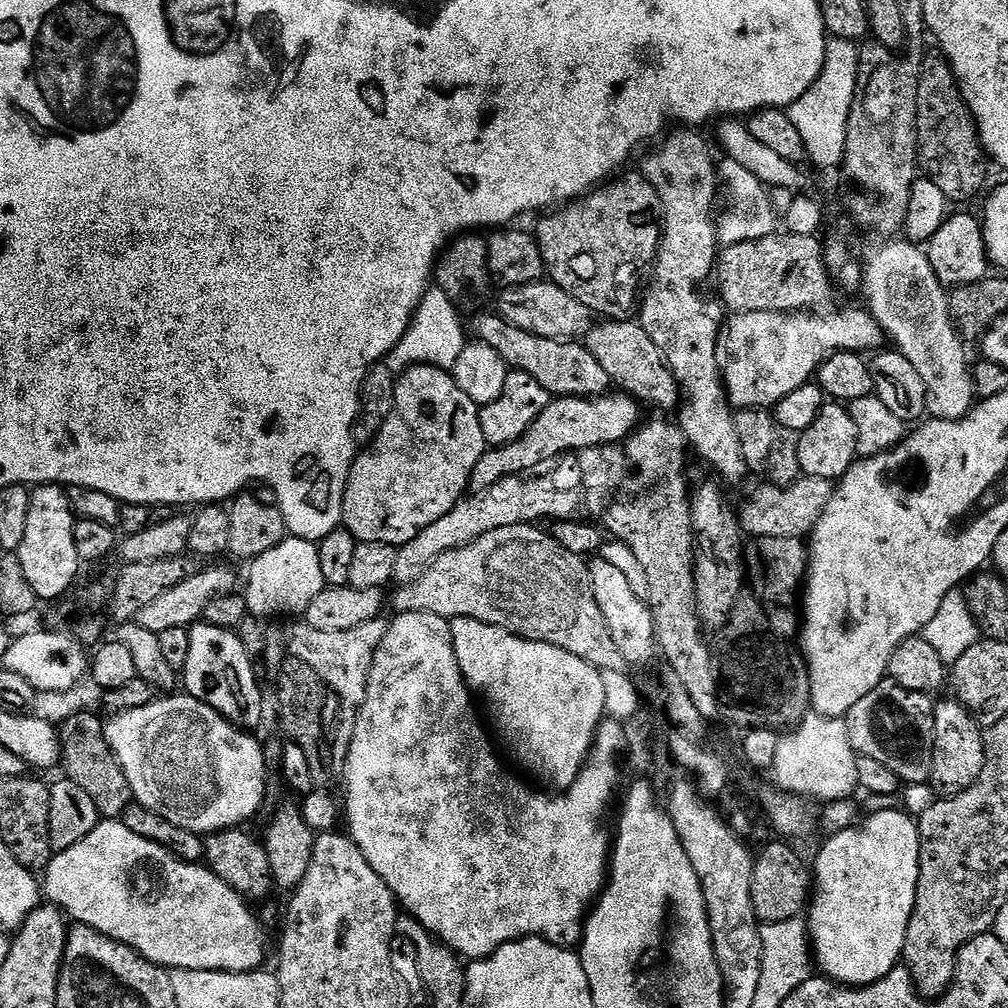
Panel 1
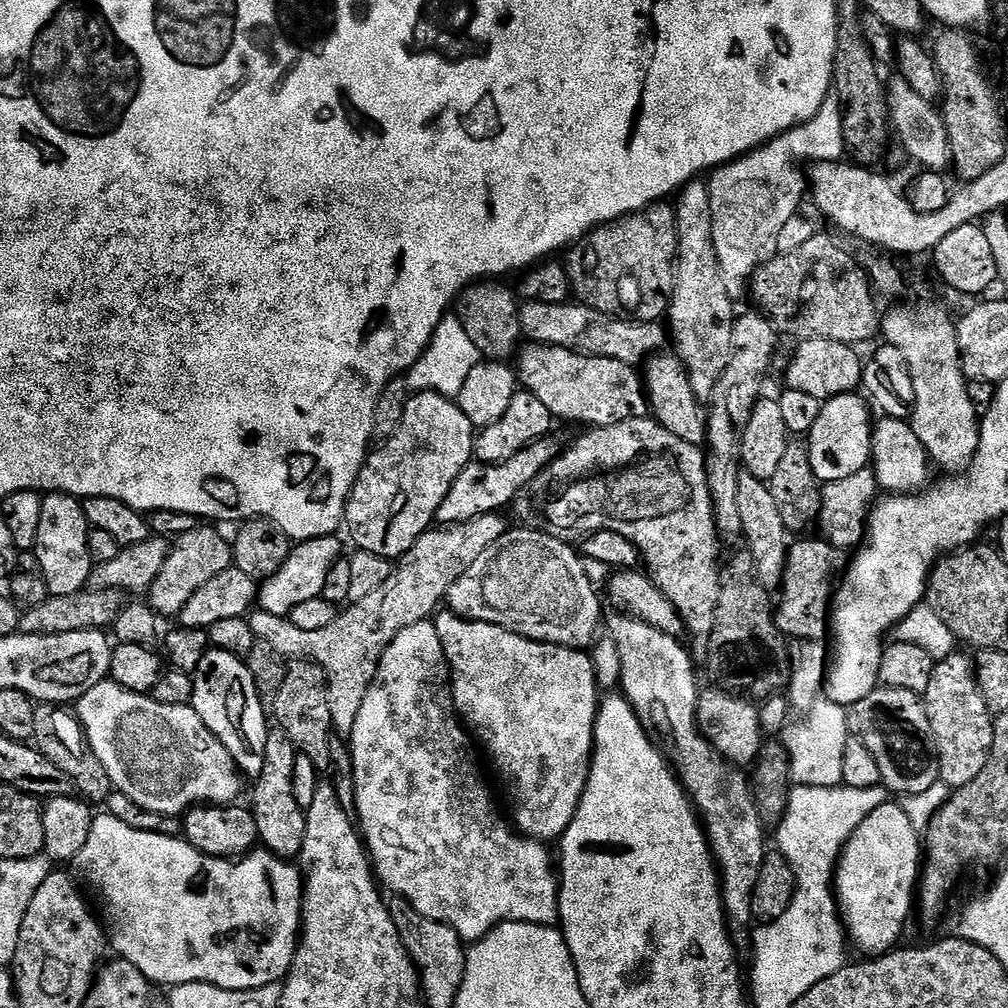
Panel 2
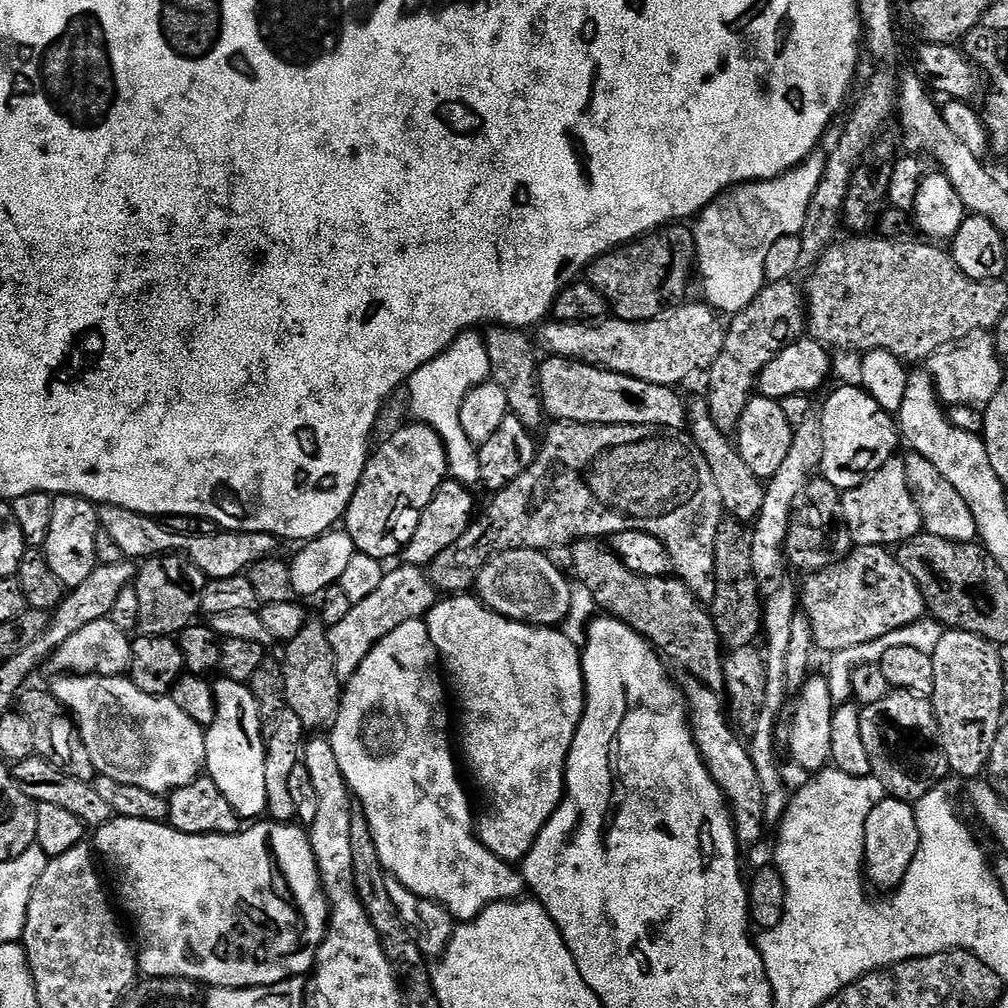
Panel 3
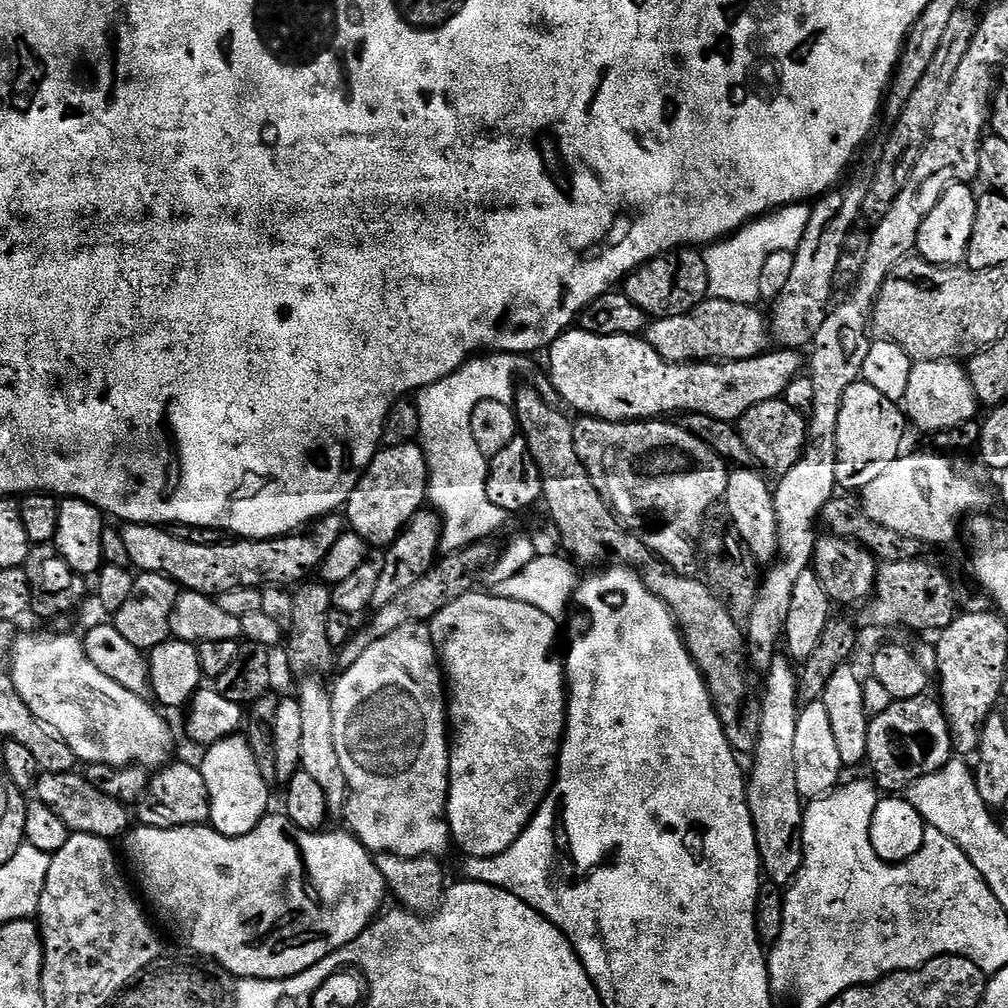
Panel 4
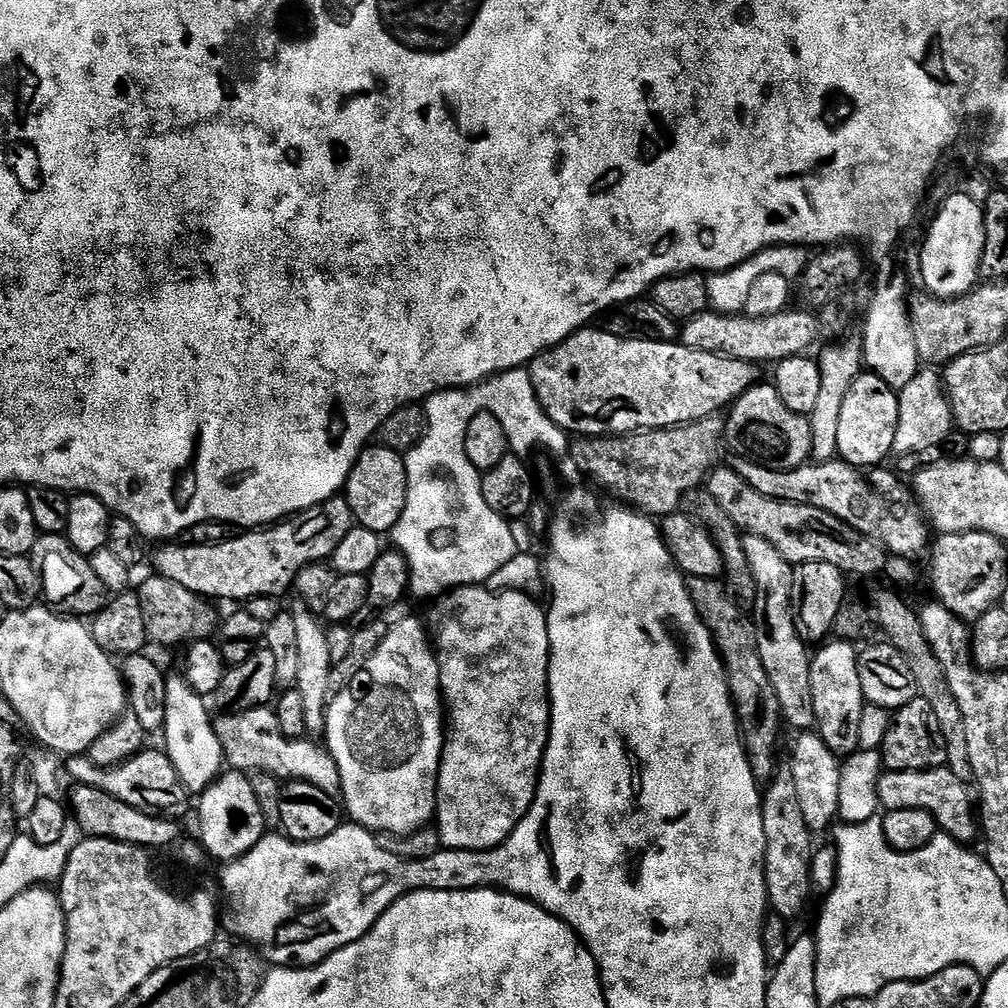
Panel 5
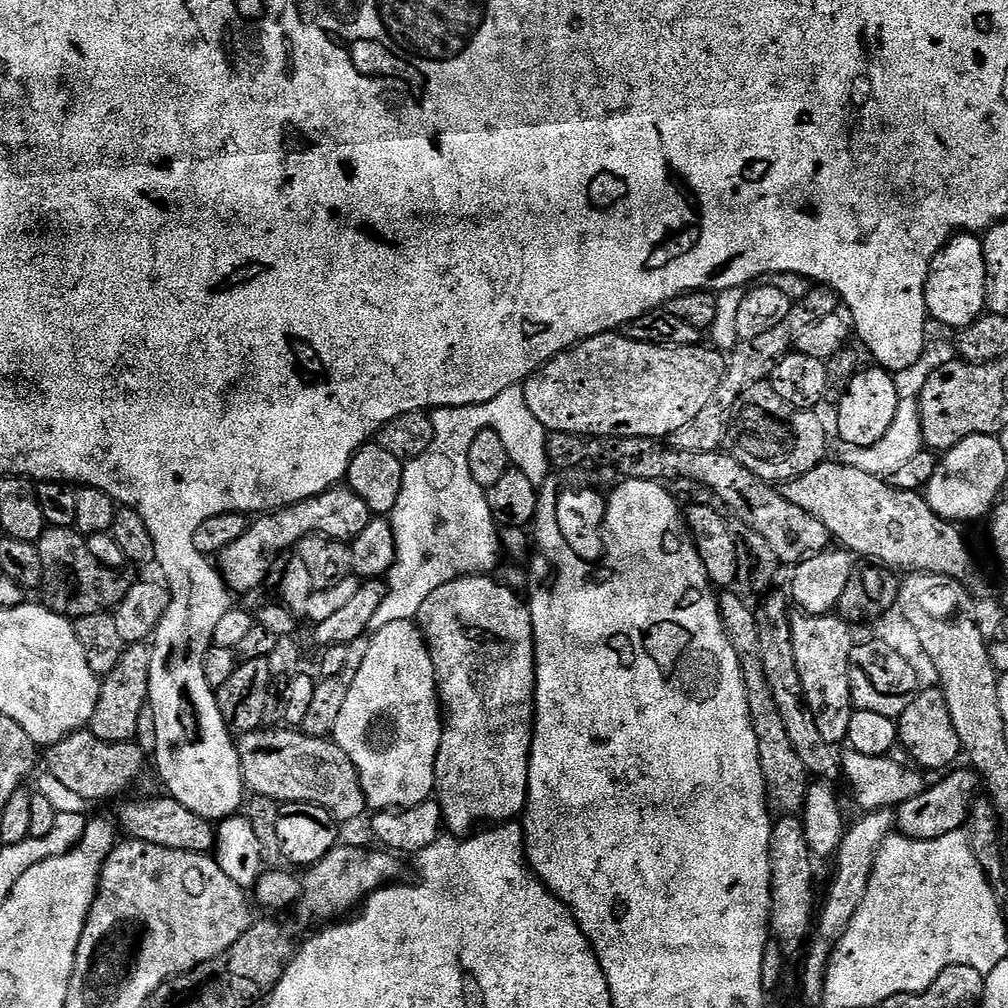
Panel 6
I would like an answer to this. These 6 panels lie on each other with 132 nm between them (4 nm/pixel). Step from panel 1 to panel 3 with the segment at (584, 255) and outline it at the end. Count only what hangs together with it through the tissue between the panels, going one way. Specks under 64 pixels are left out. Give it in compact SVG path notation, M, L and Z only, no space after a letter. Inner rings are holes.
M676 226L671 229L672 236L652 234L643 242L633 242L623 250L608 252L604 256L599 256L592 263L592 267L587 269L587 283L594 285L605 296L611 311L612 308L616 311L613 312L615 319L652 320L655 316L664 313L666 305L671 301L668 299L675 292L683 290L684 284L680 280L656 280L656 272L652 269L655 264L660 268L668 268L672 260L680 260L681 266L684 267L680 272L681 278L688 280L692 274L694 276L692 267L697 259L695 238L688 228L687 230L684 228L687 227ZM690 266L692 272L688 269Z

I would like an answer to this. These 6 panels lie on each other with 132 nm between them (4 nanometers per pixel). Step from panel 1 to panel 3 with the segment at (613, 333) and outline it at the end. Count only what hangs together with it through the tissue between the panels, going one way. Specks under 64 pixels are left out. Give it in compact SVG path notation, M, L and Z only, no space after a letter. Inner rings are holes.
M700 398L700 401L690 408L690 422L692 428L691 439L702 450L702 454L708 460L710 470L714 474L714 486L718 486L718 494L722 494L724 511L729 517L733 516L736 522L755 522L762 510L765 492L765 481L759 480L746 466L742 454L736 449L733 437L727 432L718 430L718 426L712 421L708 413L707 399Z

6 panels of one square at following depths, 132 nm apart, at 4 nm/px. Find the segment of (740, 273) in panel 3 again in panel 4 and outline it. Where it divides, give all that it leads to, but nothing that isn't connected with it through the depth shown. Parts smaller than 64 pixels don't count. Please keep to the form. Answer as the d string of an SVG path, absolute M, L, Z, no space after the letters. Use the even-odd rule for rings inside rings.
M804 202L789 204L746 223L729 237L715 241L704 251L708 293L711 299L755 305L759 301L759 275L763 263L774 253L795 253L809 225L811 207Z

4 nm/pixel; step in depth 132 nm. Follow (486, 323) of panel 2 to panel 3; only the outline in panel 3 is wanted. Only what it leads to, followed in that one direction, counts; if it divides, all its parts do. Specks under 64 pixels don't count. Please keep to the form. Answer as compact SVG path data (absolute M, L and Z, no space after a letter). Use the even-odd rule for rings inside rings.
M492 326L483 333L486 354L490 354L492 367L491 379L506 393L506 402L511 415L524 423L530 430L536 430L543 420L546 420L544 399L540 396L540 366L536 360L538 348L535 343L528 341L529 333L519 328Z

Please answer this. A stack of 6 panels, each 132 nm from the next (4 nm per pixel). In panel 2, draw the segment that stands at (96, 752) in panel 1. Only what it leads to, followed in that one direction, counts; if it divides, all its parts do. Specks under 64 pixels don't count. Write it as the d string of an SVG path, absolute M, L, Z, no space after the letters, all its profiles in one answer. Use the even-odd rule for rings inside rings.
M47 703L36 704L34 747L46 758L50 758L54 766L58 766L58 770L72 777L75 791L83 799L99 806L112 795L114 789L110 782L110 774L106 774L102 762L98 762L98 758L92 752L92 747L88 744L88 737L84 734L83 726L67 707Z

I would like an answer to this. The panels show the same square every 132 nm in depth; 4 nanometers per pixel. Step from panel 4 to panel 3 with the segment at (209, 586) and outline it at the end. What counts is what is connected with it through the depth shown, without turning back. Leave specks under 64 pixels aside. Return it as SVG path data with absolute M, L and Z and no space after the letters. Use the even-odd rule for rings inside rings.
M101 504L100 530L110 534L112 541L122 550L122 554L132 562L143 562L153 556L163 556L186 549L186 555L193 564L203 570L208 580L221 580L243 576L253 564L260 560L275 557L277 537L268 532L230 532L222 530L217 536L176 536L169 528L165 528L159 519L144 516L134 510L126 510L126 506Z

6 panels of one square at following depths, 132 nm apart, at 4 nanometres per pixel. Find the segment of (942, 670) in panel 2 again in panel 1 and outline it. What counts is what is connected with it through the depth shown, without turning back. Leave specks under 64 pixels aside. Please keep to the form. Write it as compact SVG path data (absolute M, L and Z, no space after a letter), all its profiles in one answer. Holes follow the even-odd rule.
M947 698L936 708L936 721L930 724L932 738L932 779L930 785L940 798L957 796L962 790L970 790L978 782L984 765L984 732L976 719L961 706L955 698Z

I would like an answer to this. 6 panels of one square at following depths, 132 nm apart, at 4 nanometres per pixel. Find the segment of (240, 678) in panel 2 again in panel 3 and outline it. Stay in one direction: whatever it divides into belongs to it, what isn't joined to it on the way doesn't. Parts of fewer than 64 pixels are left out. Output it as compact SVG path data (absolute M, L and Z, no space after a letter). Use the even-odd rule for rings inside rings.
M227 678L217 679L214 684L214 698L216 699L216 720L205 731L206 754L208 763L206 775L226 794L226 802L236 813L241 821L252 822L263 817L268 810L266 798L266 728L263 728L262 717L258 710L258 702L254 698L251 687L242 682L234 682Z

